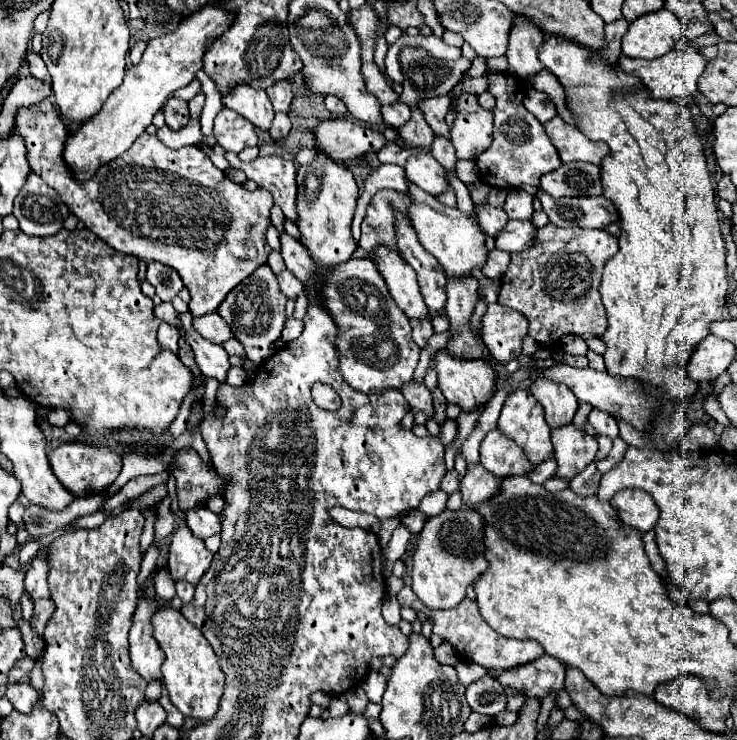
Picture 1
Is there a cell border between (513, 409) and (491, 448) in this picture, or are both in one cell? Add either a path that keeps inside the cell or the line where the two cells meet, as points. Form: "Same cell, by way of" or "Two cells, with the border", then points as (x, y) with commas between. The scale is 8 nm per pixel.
Two cells, with the border (497, 428), (504, 435), (507, 435), (507, 438), (513, 439), (520, 447), (523, 447), (527, 453), (527, 458), (535, 465)

